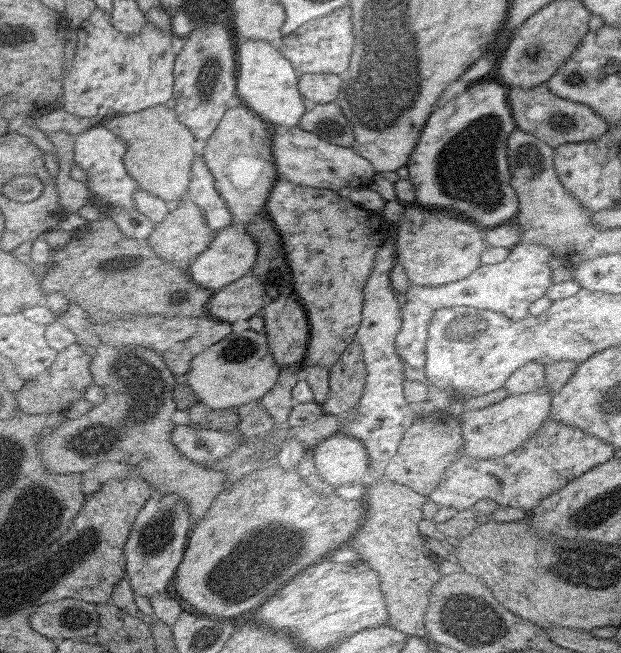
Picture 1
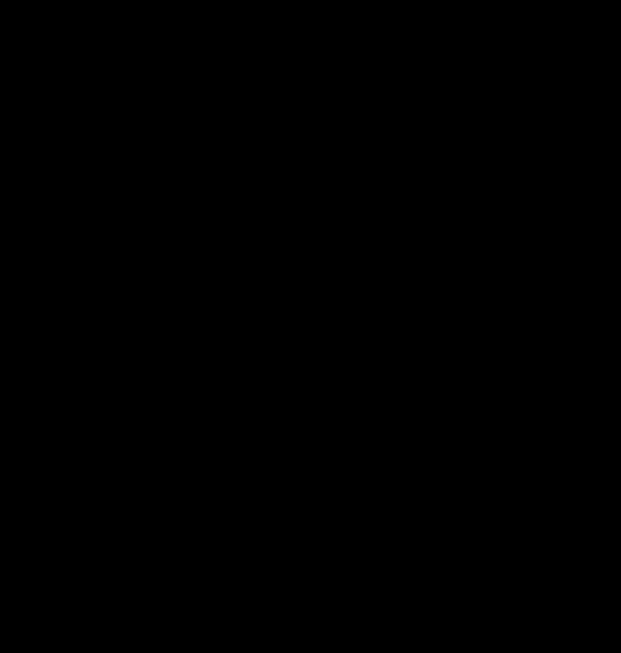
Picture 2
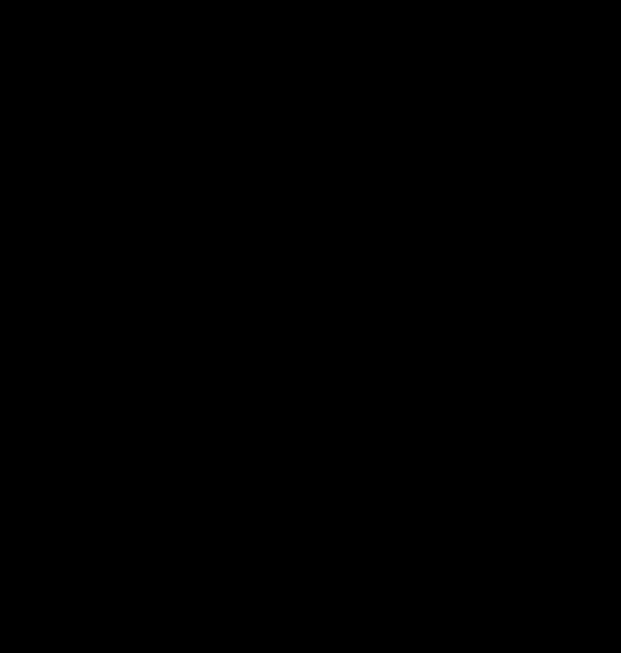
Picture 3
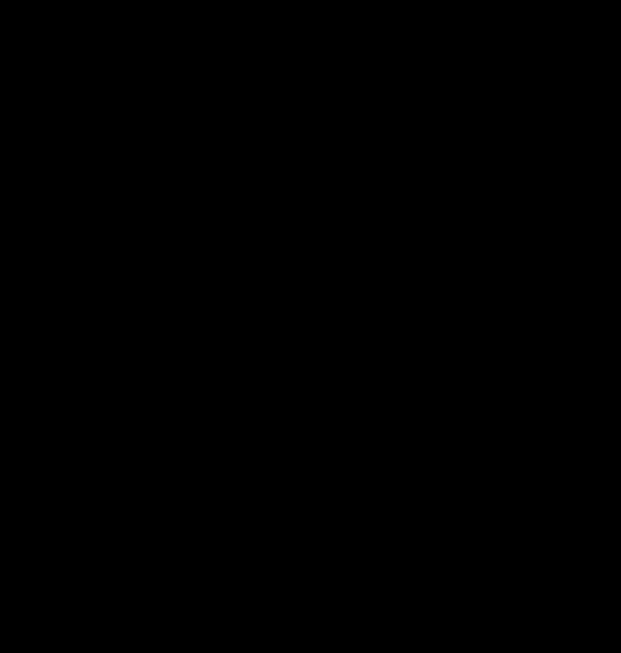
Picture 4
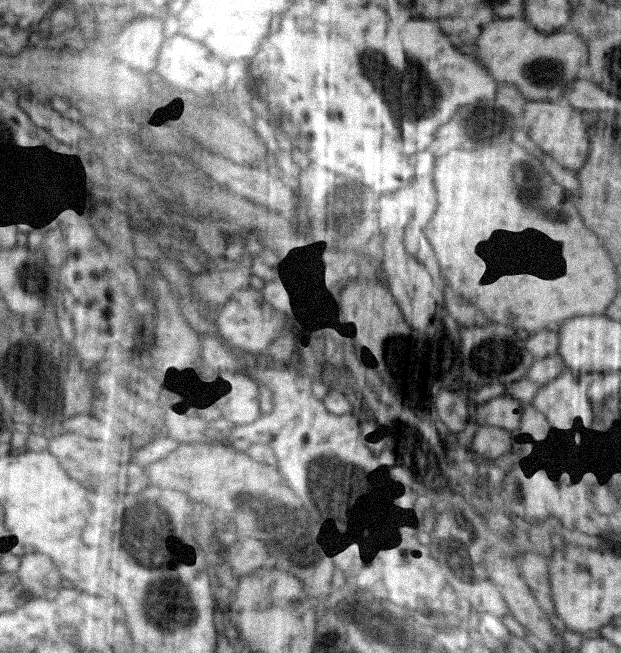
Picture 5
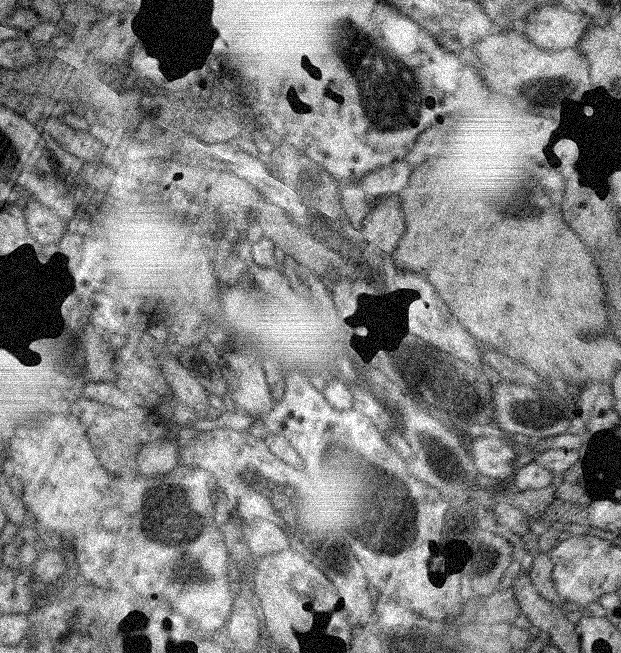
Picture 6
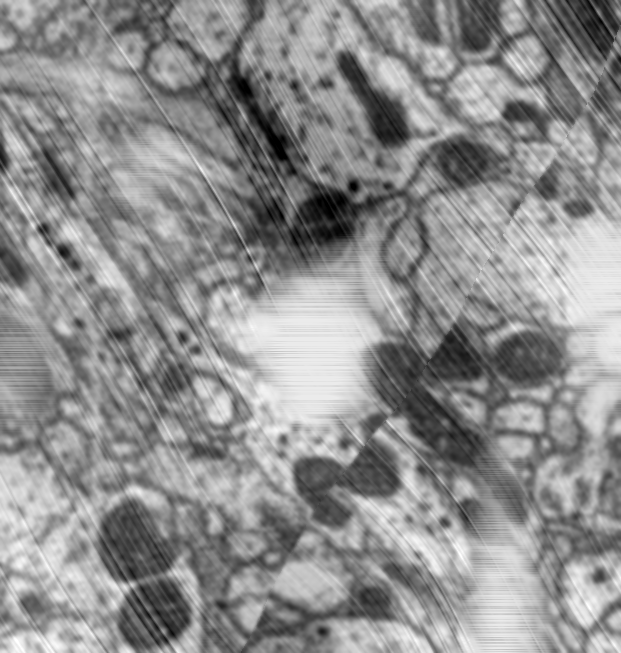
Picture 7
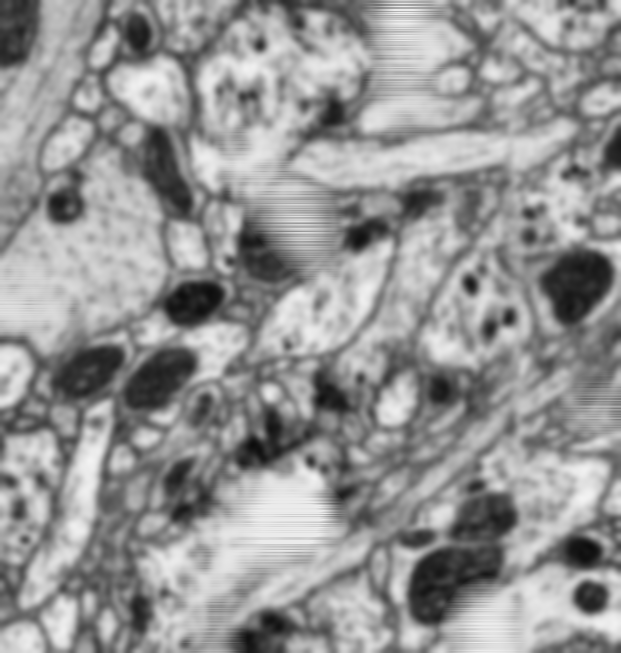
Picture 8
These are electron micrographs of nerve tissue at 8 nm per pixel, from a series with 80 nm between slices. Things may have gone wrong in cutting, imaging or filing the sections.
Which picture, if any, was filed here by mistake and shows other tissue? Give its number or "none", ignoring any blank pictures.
1

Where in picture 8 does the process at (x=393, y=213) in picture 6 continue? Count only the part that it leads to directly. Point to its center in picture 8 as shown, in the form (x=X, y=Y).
(x=185, y=243)

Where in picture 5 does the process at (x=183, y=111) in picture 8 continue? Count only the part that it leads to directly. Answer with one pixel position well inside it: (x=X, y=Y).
(x=544, y=66)

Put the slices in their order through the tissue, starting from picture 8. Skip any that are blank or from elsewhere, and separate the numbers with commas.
8, 7, 5, 6

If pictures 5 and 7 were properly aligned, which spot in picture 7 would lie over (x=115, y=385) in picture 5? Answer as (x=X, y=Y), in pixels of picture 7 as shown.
(x=96, y=365)

